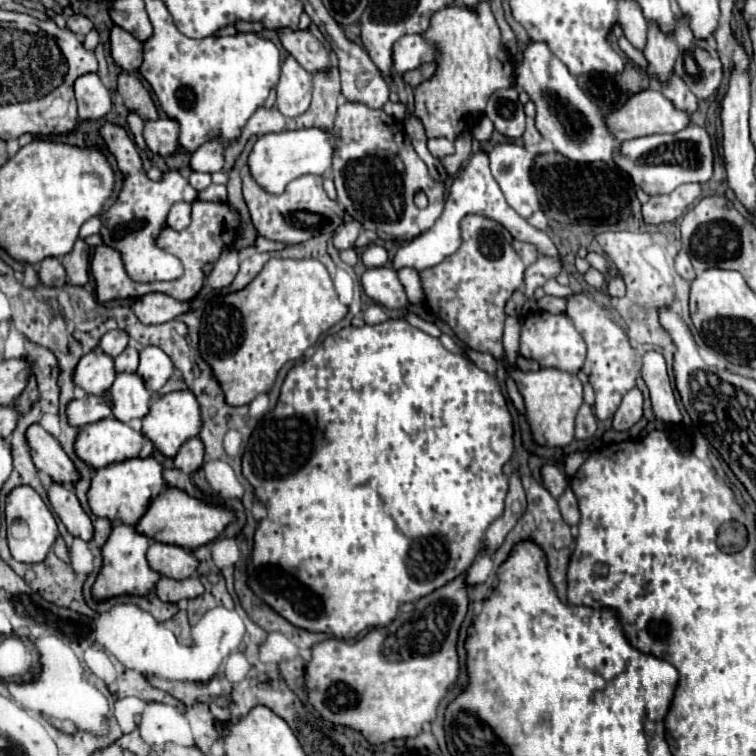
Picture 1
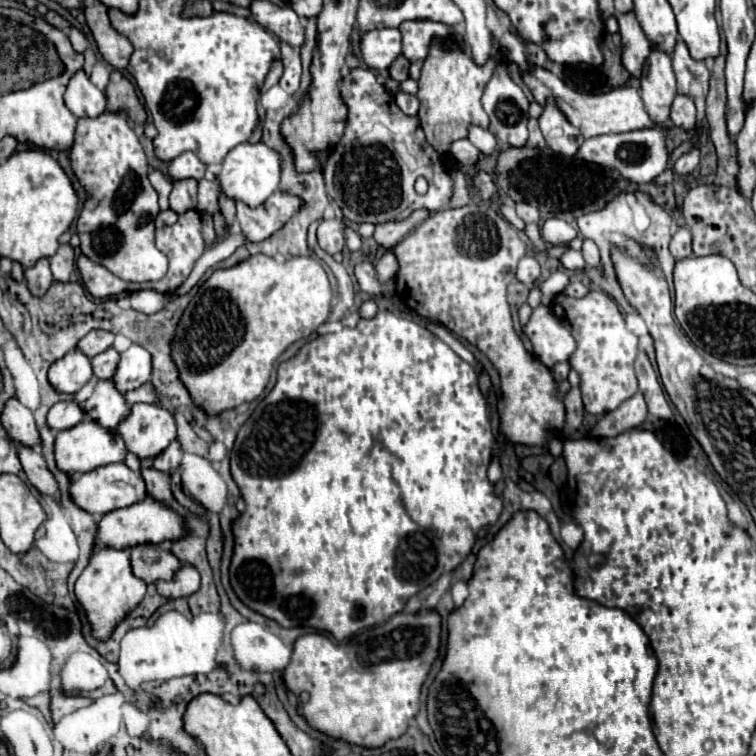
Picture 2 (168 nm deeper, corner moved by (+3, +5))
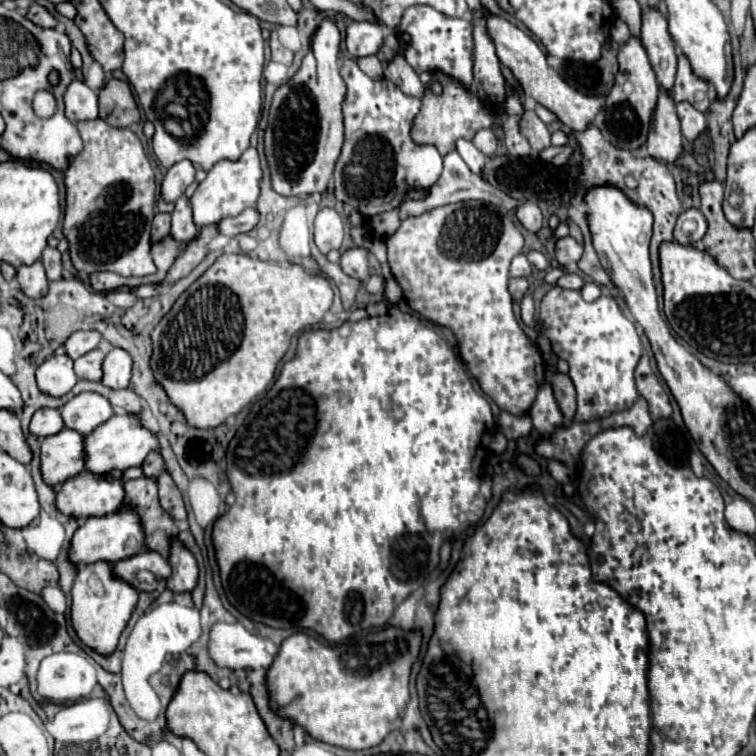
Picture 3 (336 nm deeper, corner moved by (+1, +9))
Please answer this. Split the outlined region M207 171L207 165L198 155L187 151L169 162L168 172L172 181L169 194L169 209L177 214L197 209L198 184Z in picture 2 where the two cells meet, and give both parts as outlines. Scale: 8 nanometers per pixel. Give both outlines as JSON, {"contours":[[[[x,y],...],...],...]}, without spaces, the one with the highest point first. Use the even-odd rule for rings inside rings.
{"contours":[[[[187,151],[169,162],[168,177],[170,177],[171,181],[184,178],[196,178],[196,180],[200,181],[205,178],[206,171],[207,165],[200,161],[198,155],[192,151]]],[[[184,178],[172,181],[169,194],[169,209],[177,214],[197,209],[197,191],[199,181],[196,178]]]]}

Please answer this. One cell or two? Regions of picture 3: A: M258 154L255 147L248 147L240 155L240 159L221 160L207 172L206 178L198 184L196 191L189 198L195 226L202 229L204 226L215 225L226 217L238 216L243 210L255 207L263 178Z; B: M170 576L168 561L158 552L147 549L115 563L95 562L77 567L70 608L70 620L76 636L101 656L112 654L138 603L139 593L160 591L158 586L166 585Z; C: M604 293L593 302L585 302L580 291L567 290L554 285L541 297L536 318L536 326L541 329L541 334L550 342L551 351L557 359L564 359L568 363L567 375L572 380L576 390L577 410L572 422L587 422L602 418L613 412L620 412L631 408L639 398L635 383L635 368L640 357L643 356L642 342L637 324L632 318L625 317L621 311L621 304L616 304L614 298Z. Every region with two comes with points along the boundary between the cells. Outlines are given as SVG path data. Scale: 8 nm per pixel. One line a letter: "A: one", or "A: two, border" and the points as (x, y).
A: one
B: two, border (113, 563), (112, 570), (115, 575), (118, 578), (123, 578), (139, 592)
C: one

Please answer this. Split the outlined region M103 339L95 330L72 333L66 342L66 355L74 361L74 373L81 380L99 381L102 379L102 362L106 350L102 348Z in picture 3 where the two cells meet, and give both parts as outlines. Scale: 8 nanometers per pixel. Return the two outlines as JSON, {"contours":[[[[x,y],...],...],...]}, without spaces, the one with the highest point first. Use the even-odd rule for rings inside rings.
{"contours":[[[[95,330],[77,331],[72,333],[66,342],[64,342],[64,350],[71,360],[77,360],[84,356],[90,350],[101,348],[103,344],[102,336]]],[[[99,348],[90,350],[84,356],[74,361],[74,373],[81,380],[99,381],[102,379],[102,362],[104,361],[106,350]]]]}

